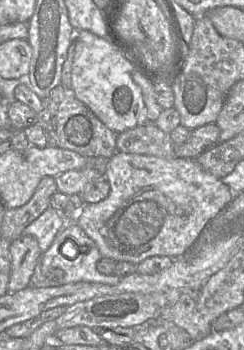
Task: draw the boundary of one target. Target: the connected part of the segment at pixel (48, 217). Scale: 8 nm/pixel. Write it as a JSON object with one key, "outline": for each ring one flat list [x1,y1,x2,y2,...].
{"outline":[[49,206,38,218,24,228,22,235,35,237,41,252,44,253,52,244,56,234,69,224,70,221,59,211]]}

